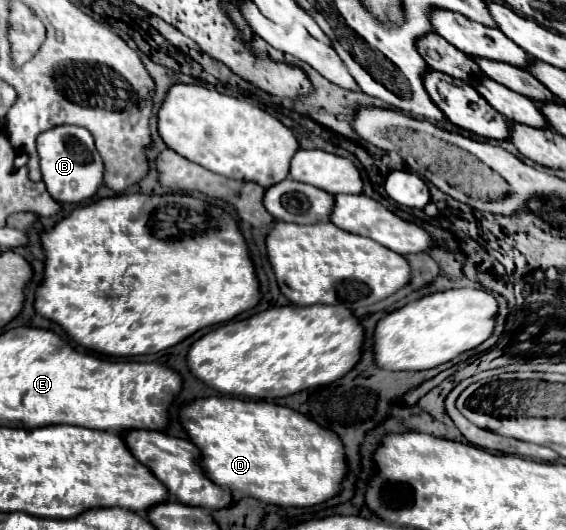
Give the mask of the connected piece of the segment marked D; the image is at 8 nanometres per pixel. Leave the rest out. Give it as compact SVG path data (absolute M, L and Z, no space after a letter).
M206 397L184 405L180 419L190 441L194 441L202 453L200 465L204 467L204 473L238 497L250 495L258 501L280 507L312 507L336 497L342 489L348 461L340 437L332 429L318 425L290 407L236 397Z

